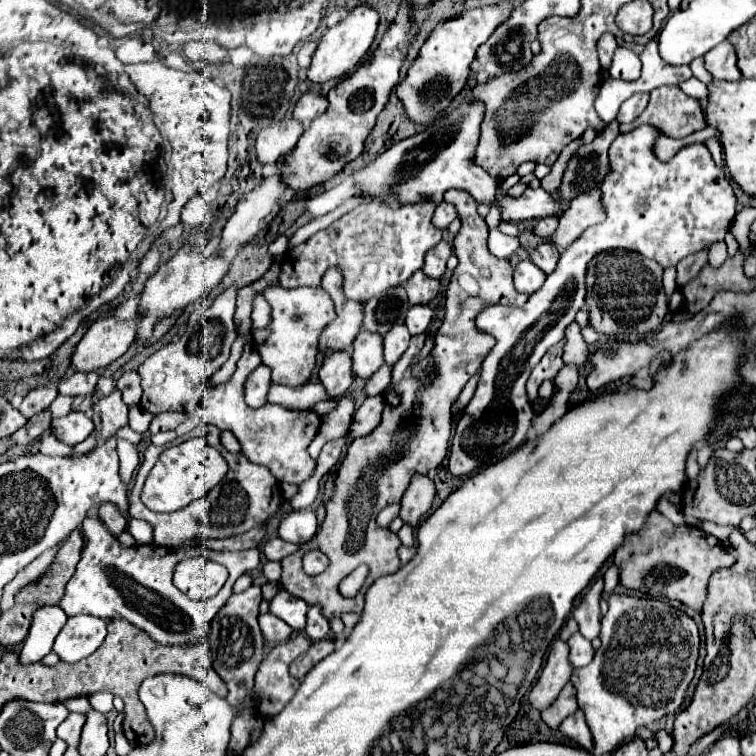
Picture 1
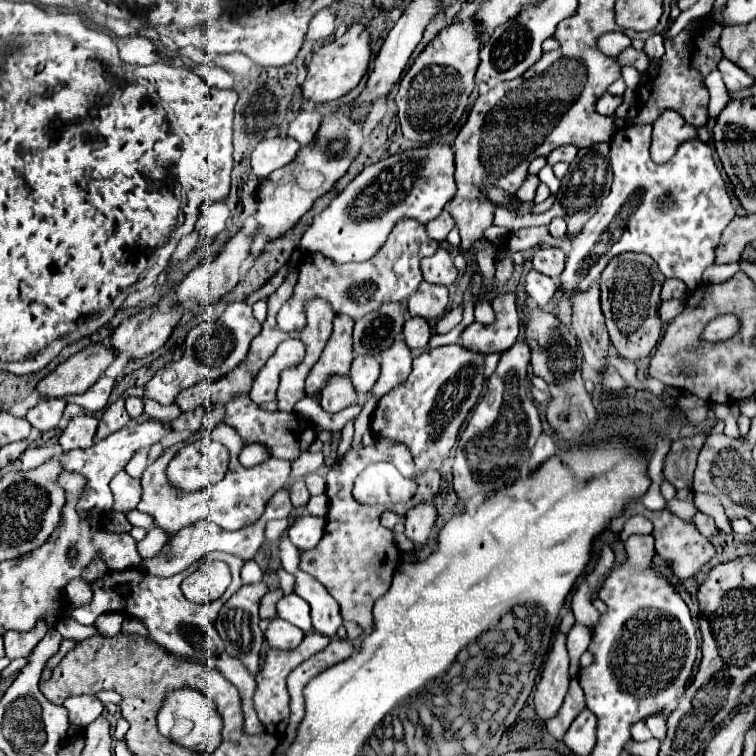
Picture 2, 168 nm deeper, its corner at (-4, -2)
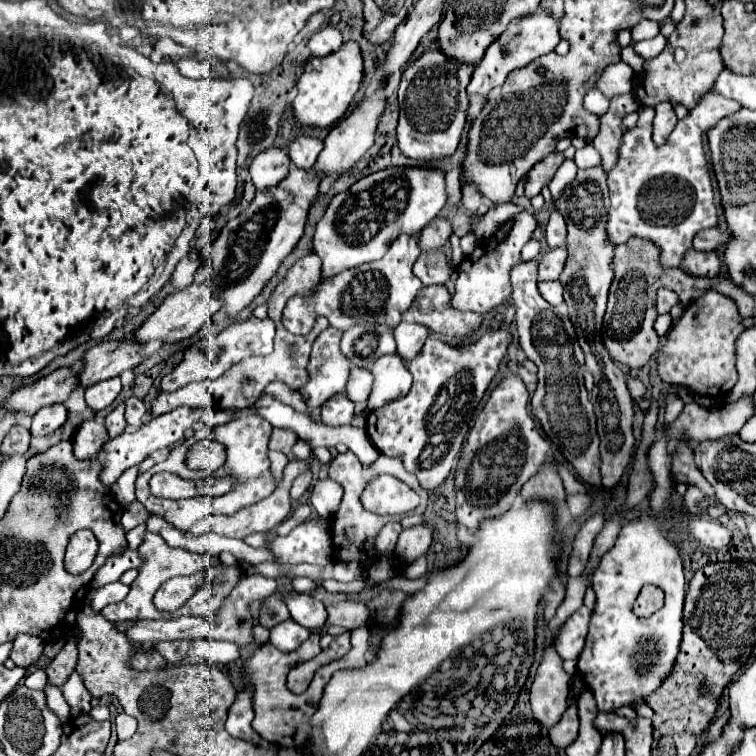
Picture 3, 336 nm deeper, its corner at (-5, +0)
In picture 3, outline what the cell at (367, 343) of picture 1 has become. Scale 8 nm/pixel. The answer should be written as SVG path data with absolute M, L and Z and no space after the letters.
M352 368L350 380L348 380L348 386L346 386L346 396L354 404L362 406L368 400L370 386L372 386L372 374L364 368Z

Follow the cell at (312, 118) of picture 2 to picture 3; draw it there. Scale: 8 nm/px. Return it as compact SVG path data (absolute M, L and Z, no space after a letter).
M298 136L290 142L288 156L290 156L294 166L308 170L308 168L314 166L316 156L320 154L320 148L322 148L322 140L310 138L310 136Z

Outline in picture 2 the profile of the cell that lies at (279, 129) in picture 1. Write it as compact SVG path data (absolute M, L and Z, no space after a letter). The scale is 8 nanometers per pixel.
M289 136L261 140L259 146L251 154L253 174L259 178L267 178L267 174L271 174L273 170L283 168L289 162L293 162L297 156L297 150L299 150L299 142L295 142Z

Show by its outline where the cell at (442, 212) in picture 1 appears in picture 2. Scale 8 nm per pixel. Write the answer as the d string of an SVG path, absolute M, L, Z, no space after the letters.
M443 210L443 212L439 214L439 218L433 218L431 222L427 222L427 234L429 234L431 238L435 238L437 242L443 242L453 228L455 228L453 216L451 216L447 210Z

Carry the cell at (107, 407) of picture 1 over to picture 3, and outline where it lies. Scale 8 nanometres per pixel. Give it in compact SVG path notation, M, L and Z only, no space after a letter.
M118 404L108 416L106 416L106 428L110 438L116 438L124 432L126 428L126 418L124 418L124 404Z

